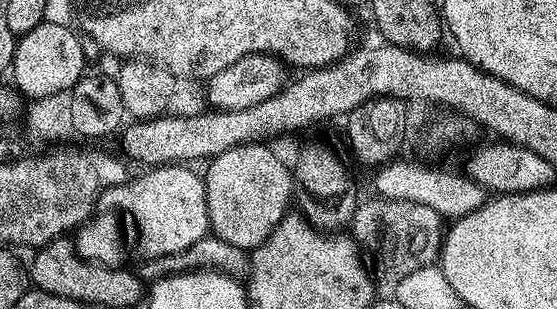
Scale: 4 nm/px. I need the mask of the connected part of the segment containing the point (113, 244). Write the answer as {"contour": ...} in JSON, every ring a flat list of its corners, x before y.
{"contour":[[170,164,146,169,137,179,112,186,97,199,95,222,109,226,109,234,99,227,85,224,75,238,75,249,82,258,98,264,117,264,125,254,125,234,120,222,125,214,137,229,137,250,142,259,158,258,171,252,191,250,195,240,210,233,205,199,205,180,185,164]]}

